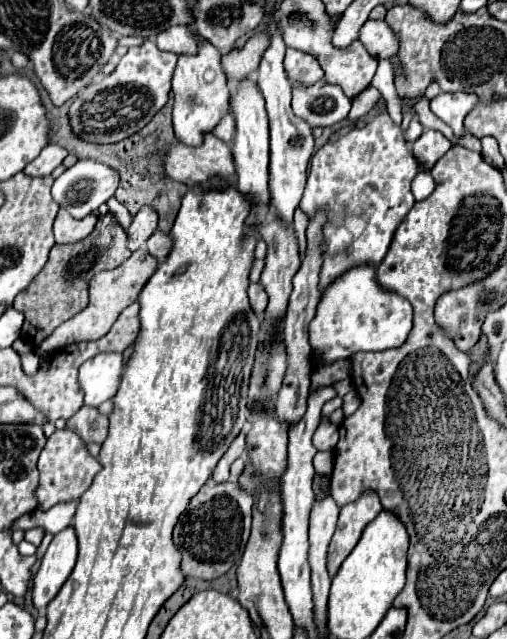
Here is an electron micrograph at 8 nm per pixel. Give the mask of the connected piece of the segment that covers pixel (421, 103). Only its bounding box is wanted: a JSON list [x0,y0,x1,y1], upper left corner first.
[415,95,456,143]

